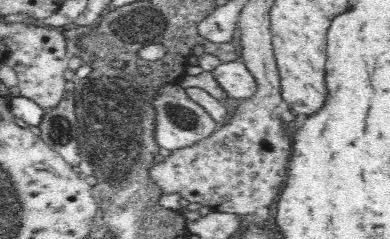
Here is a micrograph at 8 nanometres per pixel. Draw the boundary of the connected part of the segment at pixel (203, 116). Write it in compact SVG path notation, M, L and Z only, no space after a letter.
M163 84L153 92L151 107L155 109L155 142L159 147L173 151L177 148L191 146L203 138L209 137L219 124L199 103L191 100L180 84Z

